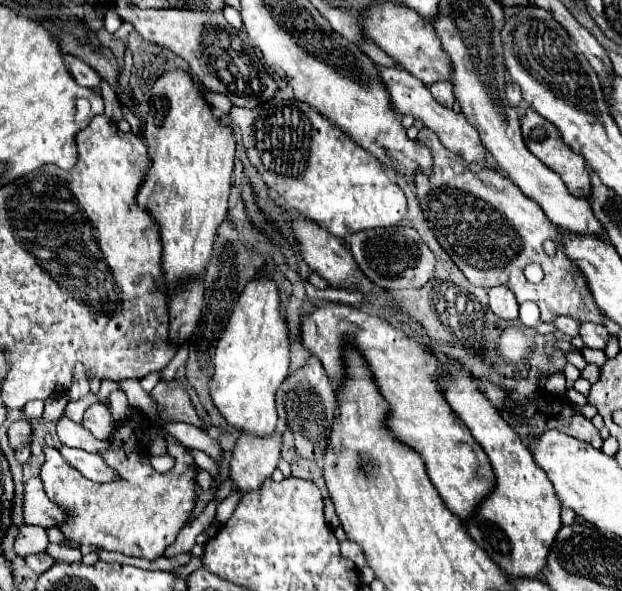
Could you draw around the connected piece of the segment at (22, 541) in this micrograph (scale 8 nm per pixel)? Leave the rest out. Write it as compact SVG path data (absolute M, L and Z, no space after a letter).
M22 526L20 528L20 538L16 540L16 552L20 556L28 556L28 554L40 554L46 552L50 540L48 540L48 532L42 526Z

